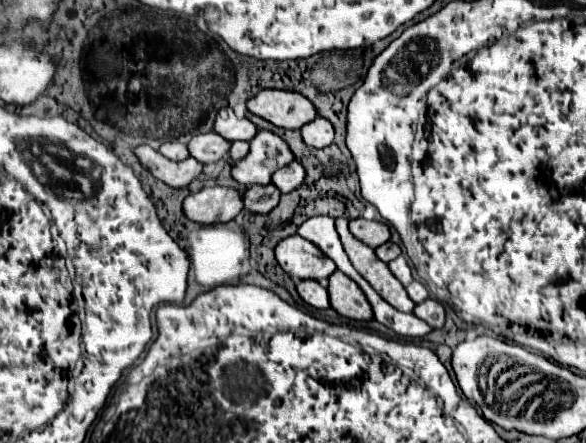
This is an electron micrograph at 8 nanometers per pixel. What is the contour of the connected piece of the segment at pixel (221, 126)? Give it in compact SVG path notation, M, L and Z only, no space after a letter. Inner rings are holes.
M225 107L217 113L213 131L227 141L249 141L257 133L257 127L249 119L239 119L231 107Z

